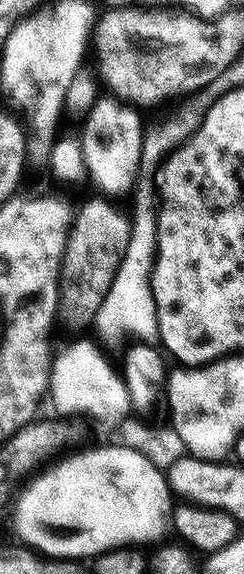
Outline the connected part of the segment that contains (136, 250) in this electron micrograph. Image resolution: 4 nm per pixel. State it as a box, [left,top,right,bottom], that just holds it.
[93,227,156,352]

